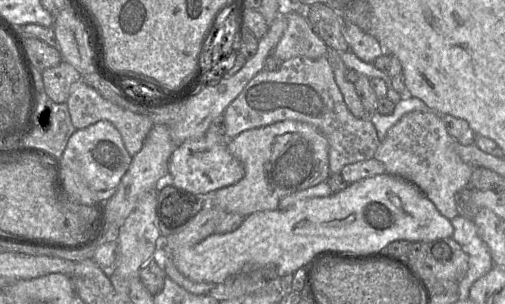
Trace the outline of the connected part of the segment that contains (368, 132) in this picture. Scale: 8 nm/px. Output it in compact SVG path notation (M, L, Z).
M326 56L318 59L295 57L283 62L278 71L260 71L243 89L224 112L226 137L233 139L244 131L268 126L284 120L307 123L319 131L328 141L330 174L340 173L344 166L374 157L380 139L369 119L356 118L347 108L343 95L337 86L334 74Z

